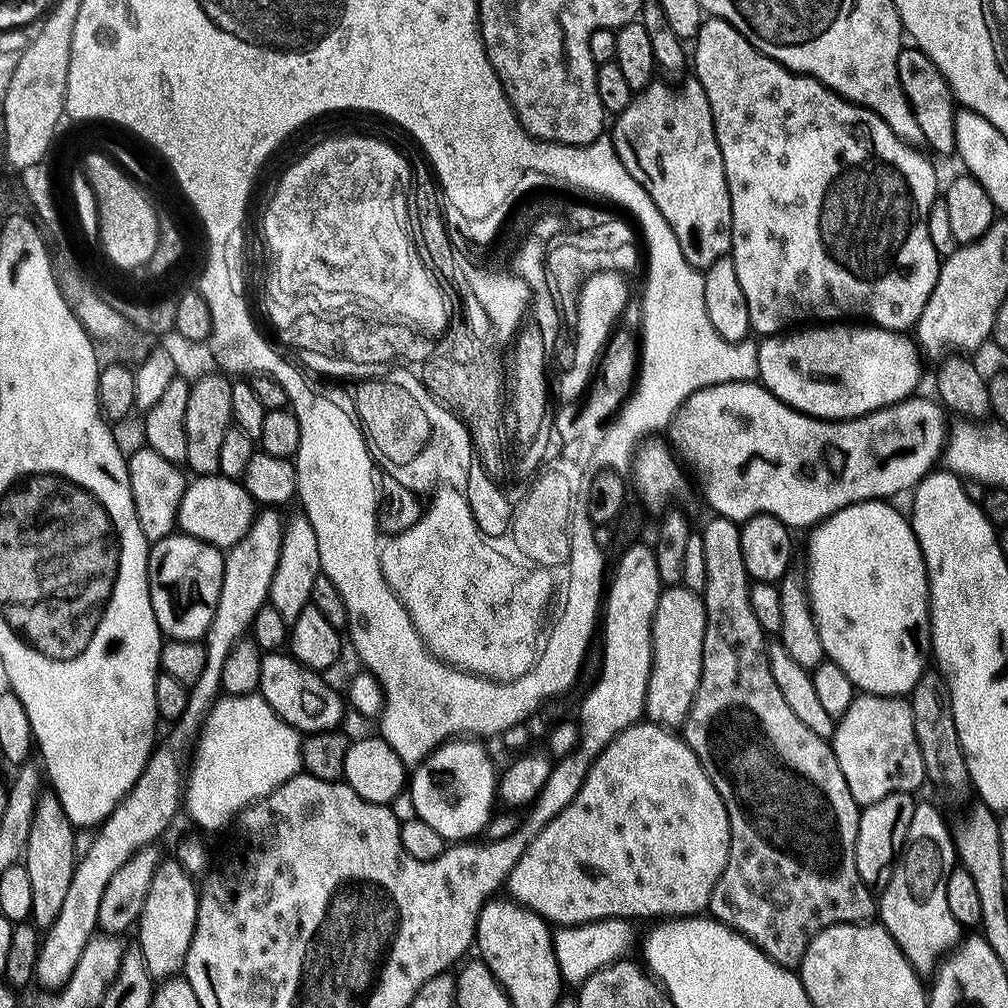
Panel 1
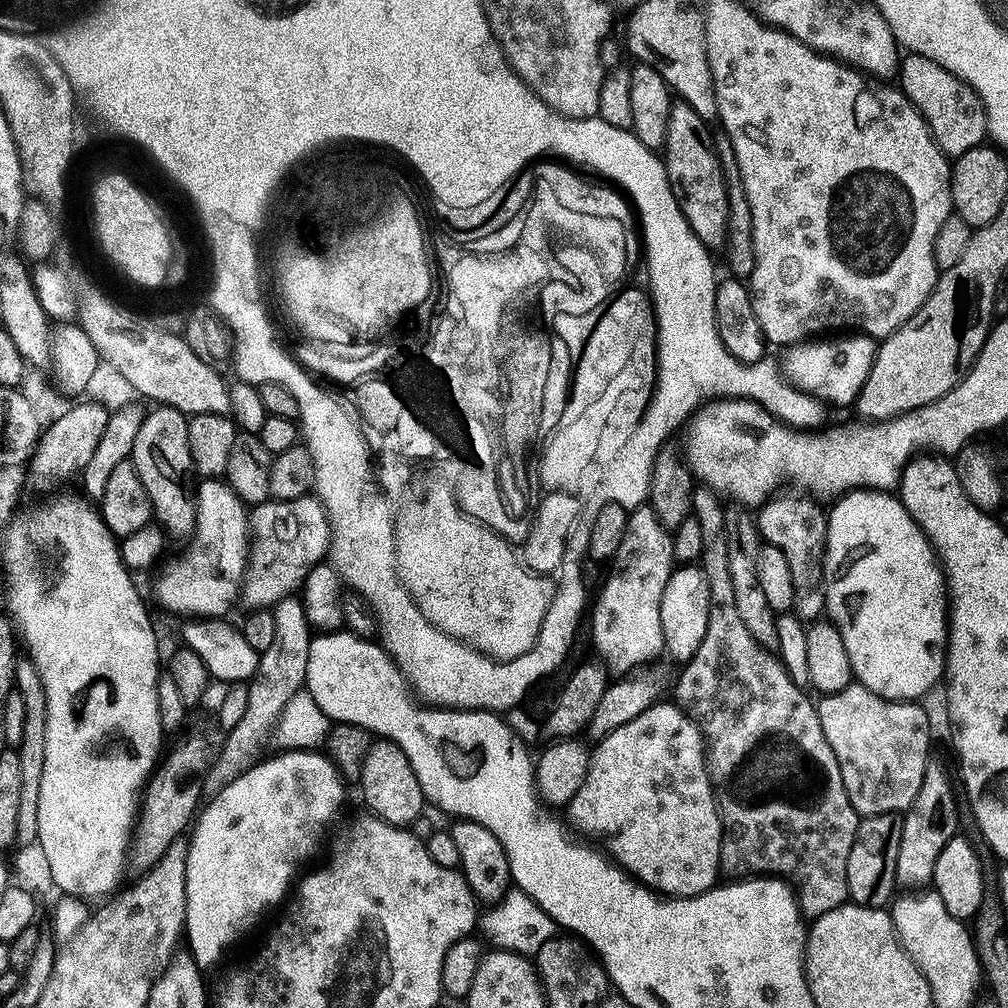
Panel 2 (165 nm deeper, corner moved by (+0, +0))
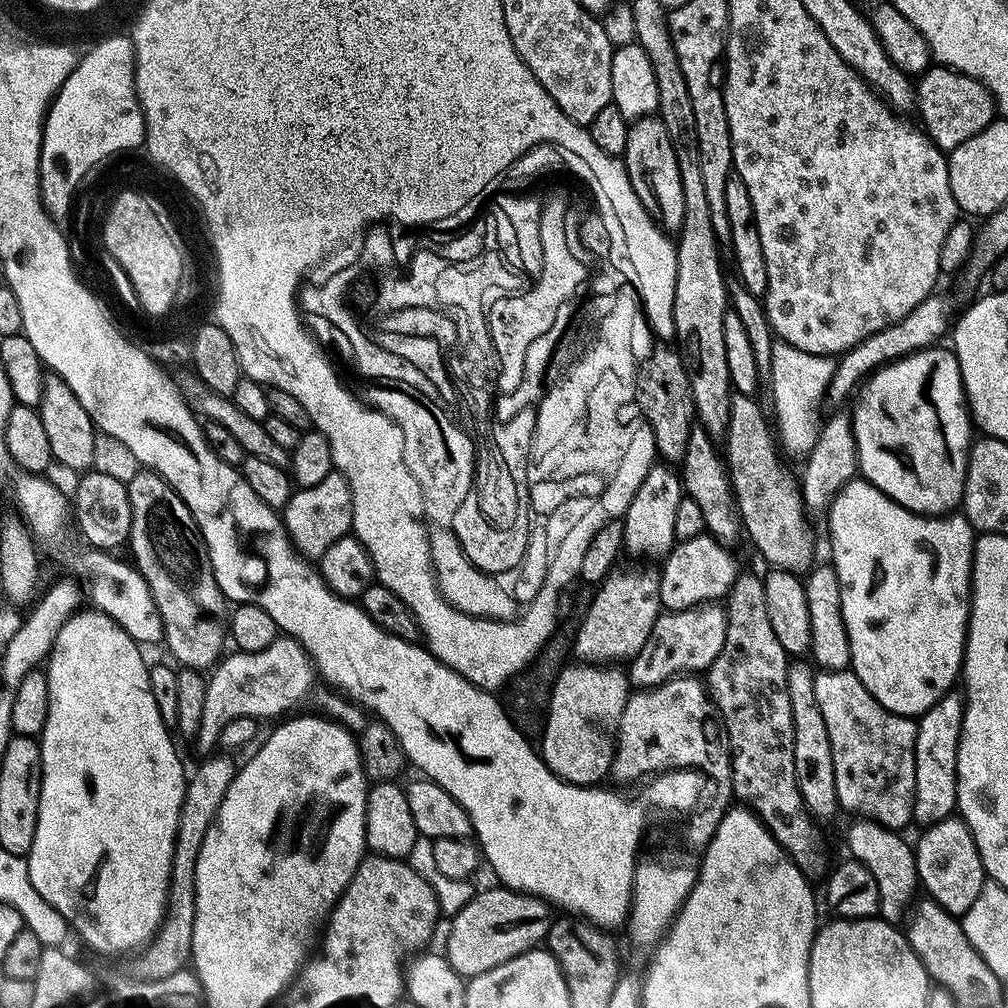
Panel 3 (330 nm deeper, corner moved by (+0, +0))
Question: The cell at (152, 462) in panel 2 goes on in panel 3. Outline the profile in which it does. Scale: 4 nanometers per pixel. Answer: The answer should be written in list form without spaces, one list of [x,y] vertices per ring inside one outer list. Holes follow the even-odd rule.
[[[140,470],[127,485],[132,507],[130,560],[150,586],[154,606],[164,623],[163,643],[168,644],[177,665],[211,669],[225,651],[226,601],[214,578],[208,543],[186,502],[157,472]]]

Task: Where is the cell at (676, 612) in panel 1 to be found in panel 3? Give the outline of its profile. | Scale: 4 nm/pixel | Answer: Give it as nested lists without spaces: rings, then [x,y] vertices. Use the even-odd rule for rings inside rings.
[[[711,534],[679,541],[662,560],[661,605],[665,609],[677,612],[690,606],[723,601],[738,575],[735,558],[724,548],[727,547]]]

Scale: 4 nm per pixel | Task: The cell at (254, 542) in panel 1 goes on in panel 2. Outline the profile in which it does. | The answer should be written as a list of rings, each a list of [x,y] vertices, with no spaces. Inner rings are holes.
[[[309,494],[302,498],[294,498],[293,500],[273,500],[269,499],[265,504],[255,505],[250,512],[250,543],[248,546],[248,565],[244,568],[244,582],[240,586],[239,603],[245,604],[245,609],[255,610],[258,608],[271,609],[282,598],[293,595],[303,585],[306,574],[310,574],[310,570],[315,564],[321,563],[329,555],[332,535],[330,534],[330,525],[328,525],[328,515],[326,510],[320,505],[315,495]]]

